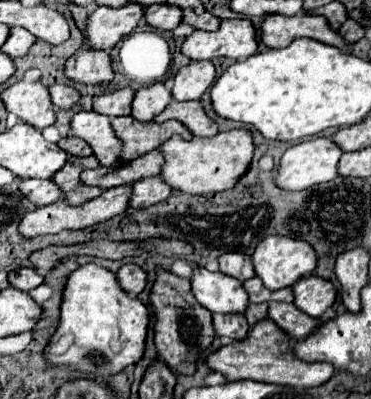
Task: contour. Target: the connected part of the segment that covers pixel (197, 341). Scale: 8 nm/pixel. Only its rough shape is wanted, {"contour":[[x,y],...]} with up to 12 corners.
{"contour":[[162,269],[150,299],[154,343],[194,375],[214,341],[212,313],[190,281]]}

